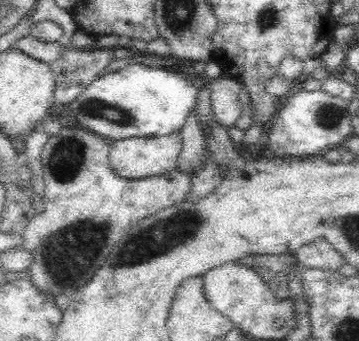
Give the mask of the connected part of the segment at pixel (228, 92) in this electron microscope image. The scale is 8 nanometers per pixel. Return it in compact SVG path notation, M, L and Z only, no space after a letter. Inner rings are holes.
M223 72L221 76L211 78L204 86L210 90L213 115L220 126L225 128L235 126L243 108L241 90L244 84L231 77L231 74Z

